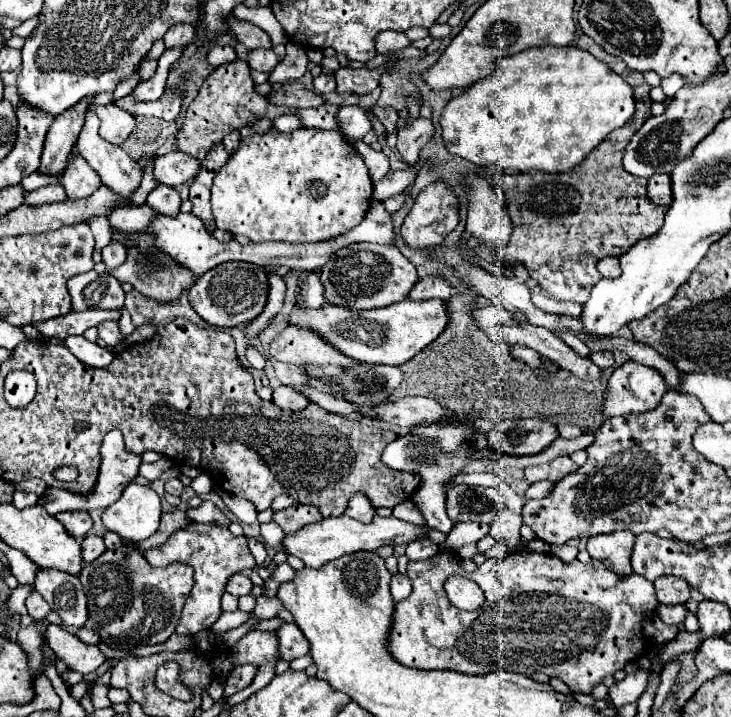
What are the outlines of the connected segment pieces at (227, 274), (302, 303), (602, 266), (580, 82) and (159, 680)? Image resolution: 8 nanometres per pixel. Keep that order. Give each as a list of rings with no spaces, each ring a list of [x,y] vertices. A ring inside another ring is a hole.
[[[222,263],[220,267],[216,267],[216,271],[208,271],[208,275],[196,279],[188,293],[192,309],[208,325],[222,329],[240,327],[248,323],[248,319],[254,319],[264,309],[266,297],[268,297],[266,269],[256,267],[252,263]]]
[[[320,271],[308,273],[308,277],[302,281],[302,289],[300,289],[300,297],[298,297],[296,305],[300,309],[322,309],[326,305]]]
[[[600,259],[598,271],[602,273],[602,277],[616,279],[616,277],[620,277],[620,263],[618,263],[618,259]]]
[[[540,45],[498,59],[492,75],[476,81],[450,99],[442,111],[440,125],[448,151],[474,165],[496,165],[500,169],[514,169],[520,173],[566,173],[580,165],[610,131],[622,127],[632,115],[632,87],[606,63],[598,61],[578,45]]]
[[[168,661],[168,663],[162,663],[156,671],[156,687],[160,691],[164,691],[166,695],[174,697],[174,699],[180,699],[180,701],[188,701],[192,697],[190,689],[184,687],[180,681],[178,681],[178,663],[176,661]]]

